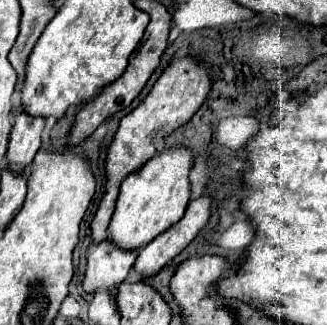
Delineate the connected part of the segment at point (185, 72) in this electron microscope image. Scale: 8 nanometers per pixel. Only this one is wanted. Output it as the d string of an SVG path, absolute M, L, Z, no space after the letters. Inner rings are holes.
M191 57L173 59L171 65L159 77L159 81L153 85L151 93L145 97L145 101L121 119L119 129L117 129L117 133L115 133L115 137L107 149L107 157L105 157L107 185L105 185L105 195L99 203L99 209L91 221L93 245L99 245L99 241L103 241L107 237L107 225L111 221L123 179L129 173L139 171L155 155L153 139L167 137L169 133L173 133L177 127L185 125L195 115L195 111L203 105L209 89L211 89L211 77L209 77L209 71L203 67L201 61L195 61Z

